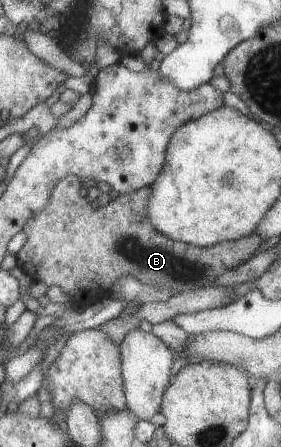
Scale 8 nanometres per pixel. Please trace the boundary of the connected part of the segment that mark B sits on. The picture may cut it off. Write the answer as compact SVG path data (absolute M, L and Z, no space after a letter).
M75 176L62 177L52 188L43 211L27 222L24 227L26 240L18 253L17 265L21 266L34 281L42 281L46 286L57 285L69 297L75 310L82 310L93 304L95 297L107 297L114 281L121 276L133 276L139 283L157 289L168 289L173 294L209 286L217 275L237 267L243 261L257 254L264 237L249 234L235 241L225 240L212 246L199 247L178 242L165 237L150 224L146 216L150 187L143 186L129 195L119 195L103 207L91 209L81 197L81 180Z

